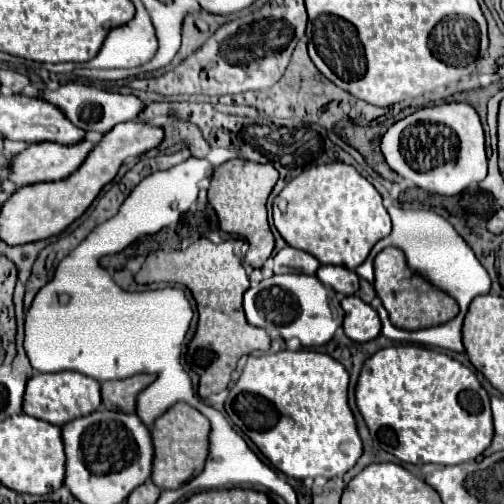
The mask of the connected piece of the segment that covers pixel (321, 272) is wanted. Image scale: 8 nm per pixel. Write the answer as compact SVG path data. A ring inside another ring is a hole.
M320 266L316 276L332 286L336 292L342 292L346 296L350 294L356 294L358 292L358 282L360 278L356 276L354 270L348 270L348 268L342 268L342 266Z

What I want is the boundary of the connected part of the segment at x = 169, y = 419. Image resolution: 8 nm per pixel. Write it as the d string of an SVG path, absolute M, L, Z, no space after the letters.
M176 402L162 416L156 418L152 426L152 444L154 444L154 462L152 462L152 482L162 490L180 488L204 468L208 456L208 434L210 422L186 402Z

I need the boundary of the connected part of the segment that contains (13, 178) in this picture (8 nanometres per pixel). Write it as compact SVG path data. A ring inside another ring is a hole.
M80 140L70 146L56 144L56 142L30 144L26 150L12 156L8 168L4 168L4 174L16 186L26 186L26 184L34 184L34 182L56 182L56 180L68 178L74 170L78 170L92 148L94 148L94 142L90 142L90 140Z

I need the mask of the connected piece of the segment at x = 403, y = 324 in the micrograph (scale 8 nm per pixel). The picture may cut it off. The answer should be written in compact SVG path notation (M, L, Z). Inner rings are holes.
M384 248L376 258L374 258L374 274L376 274L376 294L382 300L390 322L396 328L404 328L404 330L420 330L420 328L432 328L432 326L440 326L446 324L448 320L452 320L458 314L458 304L454 298L450 298L448 294L444 294L442 290L434 288L432 284L428 284L422 276L414 274L408 266L406 266L406 258L404 252L400 248Z

